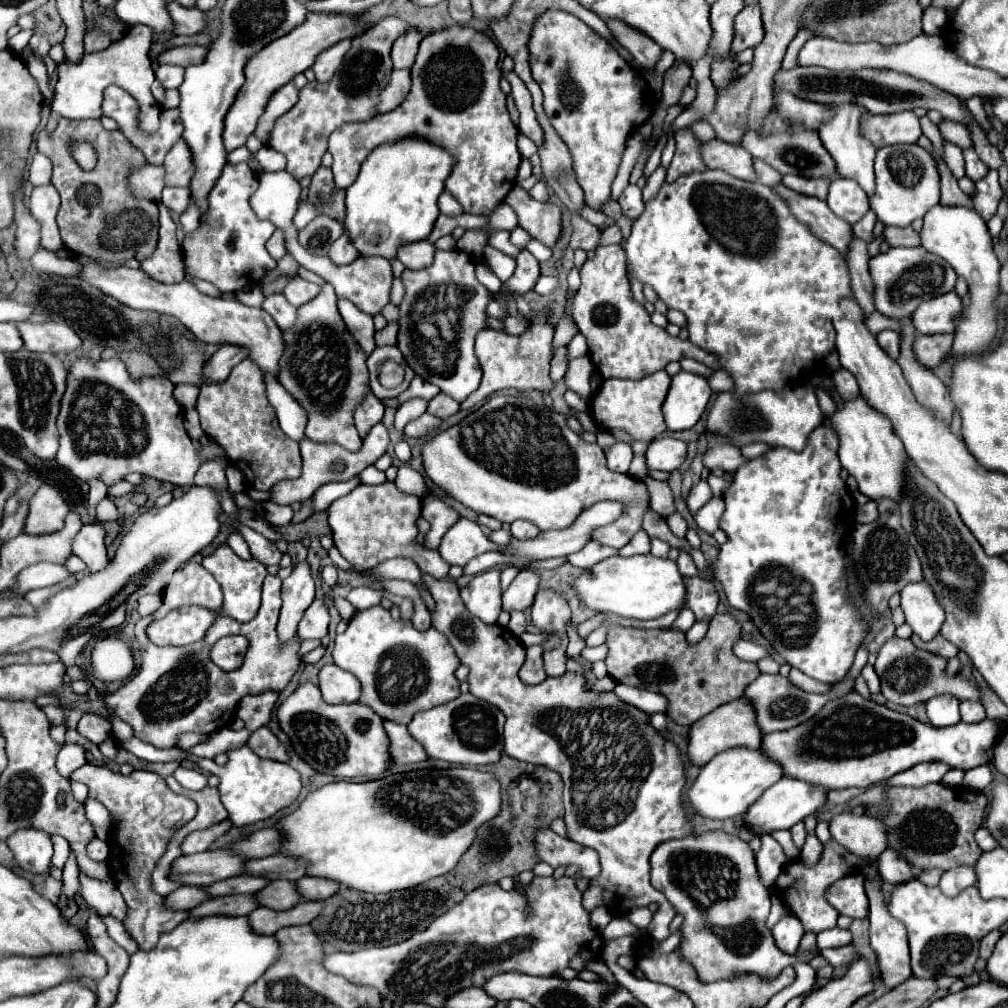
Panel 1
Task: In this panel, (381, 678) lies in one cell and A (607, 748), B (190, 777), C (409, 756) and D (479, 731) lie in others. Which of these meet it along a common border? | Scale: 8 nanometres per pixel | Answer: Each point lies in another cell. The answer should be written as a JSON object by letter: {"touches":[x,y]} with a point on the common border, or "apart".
{"A":{"touches":[449,643]},"B":"apart","C":{"touches":[395,722]},"D":{"touches":[432,708]}}

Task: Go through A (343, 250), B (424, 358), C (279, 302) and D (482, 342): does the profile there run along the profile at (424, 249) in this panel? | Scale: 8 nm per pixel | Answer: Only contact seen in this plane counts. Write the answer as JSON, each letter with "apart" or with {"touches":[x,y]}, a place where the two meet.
{"A":"apart","B":{"touches":[425,267]},"C":"apart","D":"apart"}

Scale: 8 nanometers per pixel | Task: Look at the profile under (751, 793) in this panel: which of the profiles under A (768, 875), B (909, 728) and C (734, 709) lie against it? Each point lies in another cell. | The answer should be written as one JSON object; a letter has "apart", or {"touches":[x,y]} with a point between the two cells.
{"A":"apart","B":{"touches":[774,759]},"C":{"touches":[729,748]}}

